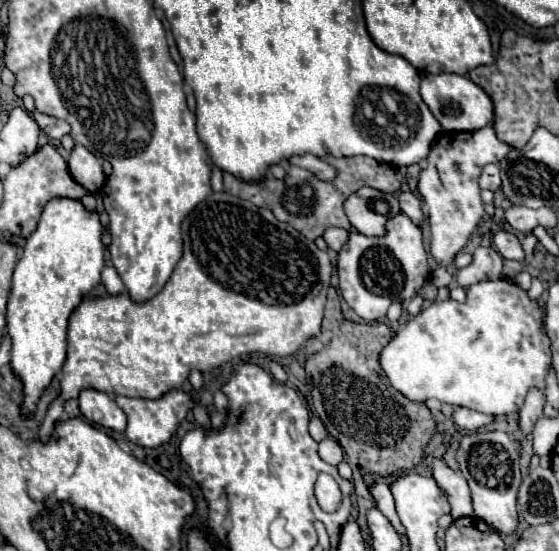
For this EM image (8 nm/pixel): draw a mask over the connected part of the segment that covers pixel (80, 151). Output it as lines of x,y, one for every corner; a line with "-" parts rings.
74,146
74,150
70,152
68,168
72,178
90,192
100,192
106,182
106,174
102,170
100,160
84,146

